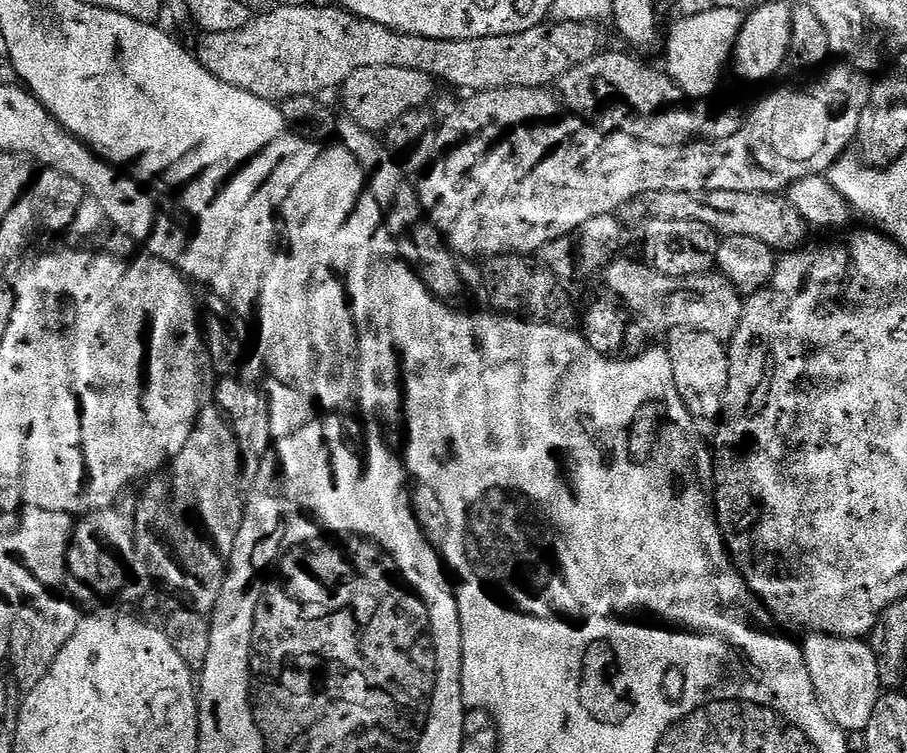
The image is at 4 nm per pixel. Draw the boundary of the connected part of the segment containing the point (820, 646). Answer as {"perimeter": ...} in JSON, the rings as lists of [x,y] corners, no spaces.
{"perimeter":[[[819,634],[809,635],[805,640],[808,641],[803,641],[802,644],[804,661],[808,664],[808,673],[820,703],[824,705],[832,721],[838,727],[843,728],[845,733],[853,734],[852,732],[856,732],[856,734],[862,734],[866,730],[866,726],[876,709],[876,704],[882,695],[878,662],[871,643],[865,642],[863,639],[840,640],[837,636],[821,636]]]}

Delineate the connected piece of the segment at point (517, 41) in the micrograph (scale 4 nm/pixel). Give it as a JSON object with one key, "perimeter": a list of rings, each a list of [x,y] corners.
{"perimeter":[[[288,4],[285,8],[276,8],[269,16],[260,16],[264,14],[253,15],[250,22],[246,22],[244,26],[238,30],[226,30],[225,32],[205,32],[199,38],[200,45],[194,49],[194,55],[203,68],[210,74],[214,74],[214,78],[218,78],[222,82],[226,82],[230,86],[238,86],[238,90],[246,90],[246,94],[254,94],[263,100],[273,102],[283,102],[294,98],[295,96],[316,96],[324,94],[327,88],[339,89],[345,82],[346,78],[350,78],[350,74],[354,74],[354,70],[358,70],[362,66],[398,66],[399,68],[414,68],[419,72],[425,72],[439,81],[445,80],[448,84],[453,84],[456,88],[468,88],[469,91],[484,91],[487,88],[498,88],[501,86],[552,86],[557,83],[560,76],[566,74],[572,67],[578,66],[588,57],[592,56],[597,51],[595,40],[596,32],[591,23],[588,22],[545,22],[538,25],[537,28],[531,28],[525,32],[518,34],[510,34],[509,36],[487,36],[486,38],[466,38],[465,40],[435,40],[418,34],[406,34],[405,32],[395,32],[393,28],[372,22],[362,16],[356,16],[355,13],[348,11],[347,8],[333,6],[333,8],[303,8],[302,5]]]}

